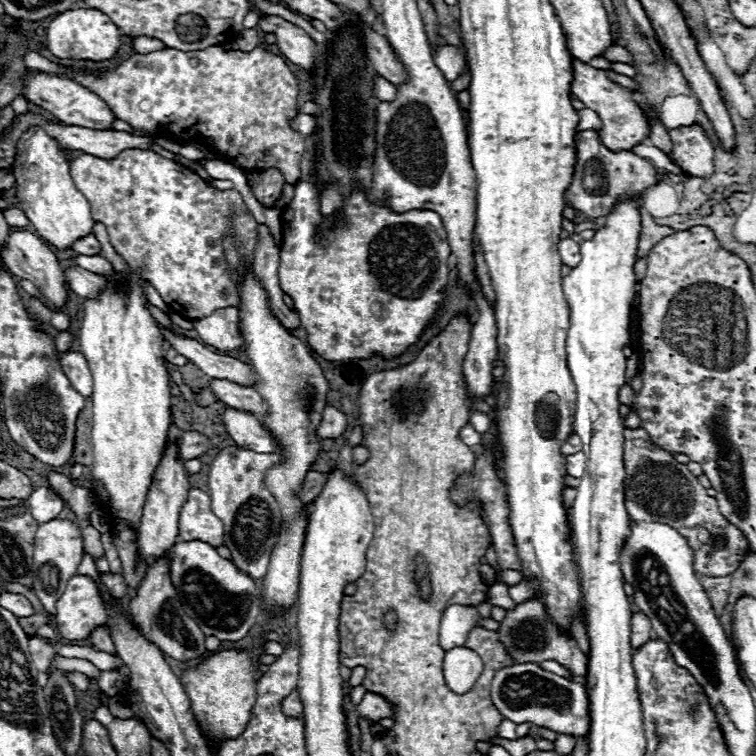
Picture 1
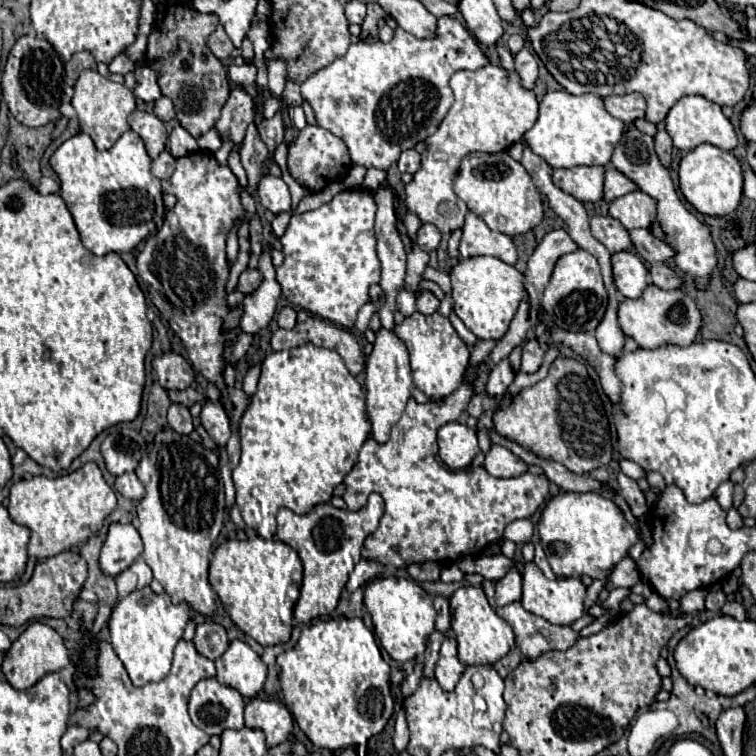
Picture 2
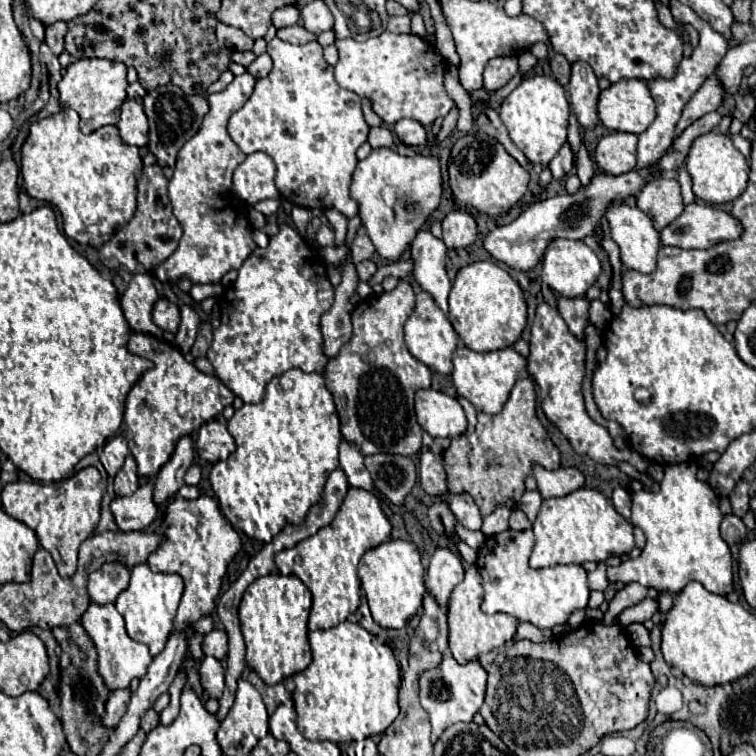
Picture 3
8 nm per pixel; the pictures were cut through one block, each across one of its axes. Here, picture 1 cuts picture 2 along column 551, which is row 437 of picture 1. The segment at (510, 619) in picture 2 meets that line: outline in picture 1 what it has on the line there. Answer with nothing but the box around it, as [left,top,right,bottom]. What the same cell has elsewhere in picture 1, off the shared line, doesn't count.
[624,428,748,576]

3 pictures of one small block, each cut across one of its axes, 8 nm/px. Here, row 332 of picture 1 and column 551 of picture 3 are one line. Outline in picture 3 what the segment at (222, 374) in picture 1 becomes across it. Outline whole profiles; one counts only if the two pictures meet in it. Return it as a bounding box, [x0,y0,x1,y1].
[550,144,572,180]

